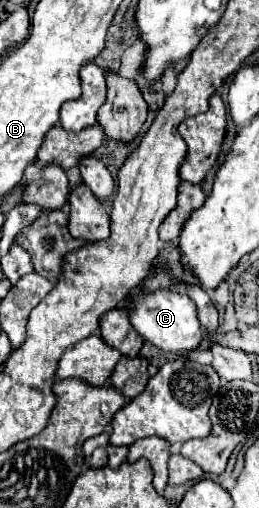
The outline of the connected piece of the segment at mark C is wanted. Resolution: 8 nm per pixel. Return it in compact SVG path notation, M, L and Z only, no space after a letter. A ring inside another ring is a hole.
M167 289L157 291L135 291L131 303L131 325L135 331L145 337L149 343L159 347L161 351L171 351L177 355L185 355L195 351L201 345L203 331L197 317L197 305L183 293L173 293Z

